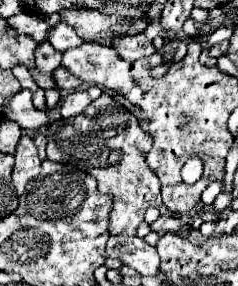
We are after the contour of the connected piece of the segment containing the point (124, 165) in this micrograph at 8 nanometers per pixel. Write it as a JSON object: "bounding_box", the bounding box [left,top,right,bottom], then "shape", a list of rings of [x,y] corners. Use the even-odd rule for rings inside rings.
{"bounding_box":[45,92,163,236],"shape":[[[103,92],[97,100],[93,100],[89,104],[89,108],[85,108],[85,112],[81,112],[81,116],[73,116],[73,118],[61,120],[61,122],[51,122],[45,128],[45,136],[47,136],[47,158],[49,160],[81,168],[83,172],[87,172],[89,176],[93,176],[97,180],[97,188],[101,194],[113,194],[113,208],[109,212],[109,232],[111,234],[133,236],[137,226],[143,222],[145,210],[151,206],[155,206],[155,208],[163,206],[161,192],[159,192],[159,180],[153,174],[153,170],[147,168],[147,162],[145,162],[145,156],[149,154],[153,140],[139,126],[139,120],[107,92]]]}

